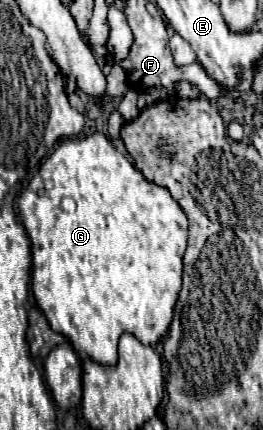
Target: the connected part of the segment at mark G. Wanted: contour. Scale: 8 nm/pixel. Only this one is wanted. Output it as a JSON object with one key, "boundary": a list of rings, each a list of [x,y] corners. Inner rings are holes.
{"boundary":[[[93,133],[87,139],[61,141],[61,145],[53,151],[53,155],[49,155],[41,163],[41,169],[31,179],[31,183],[28,183],[19,193],[17,211],[27,229],[27,235],[31,239],[31,253],[33,253],[31,289],[33,289],[39,309],[45,313],[53,331],[65,335],[79,353],[85,351],[93,361],[97,361],[101,365],[115,365],[117,341],[123,333],[133,333],[145,345],[157,345],[157,341],[165,335],[165,331],[171,323],[171,317],[173,317],[173,309],[175,309],[177,295],[181,289],[181,273],[183,273],[181,261],[183,261],[183,253],[185,253],[185,245],[187,245],[187,217],[181,211],[181,207],[173,201],[173,197],[169,195],[167,189],[163,189],[155,183],[147,183],[145,177],[141,173],[137,173],[137,169],[131,165],[131,161],[125,155],[121,155],[105,135]]]}

